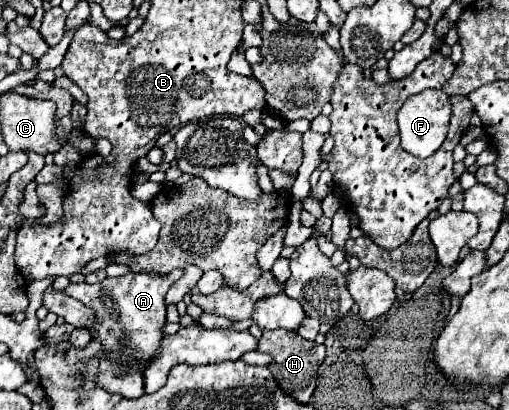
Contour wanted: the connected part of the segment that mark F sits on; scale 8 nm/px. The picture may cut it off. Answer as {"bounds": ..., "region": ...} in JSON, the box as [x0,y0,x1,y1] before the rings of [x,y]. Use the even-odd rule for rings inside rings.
{"bounds":[397,89,452,157],"region":[[[426,89],[414,97],[410,97],[397,113],[397,122],[402,147],[414,157],[430,157],[439,149],[448,133],[452,115],[450,97],[442,89]]]}

